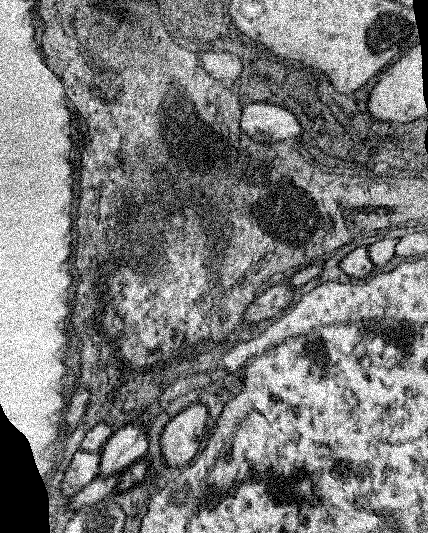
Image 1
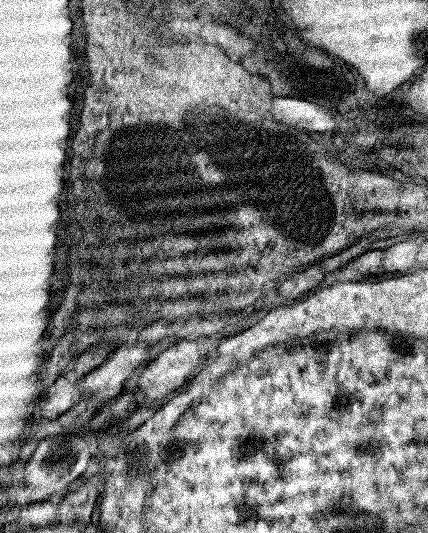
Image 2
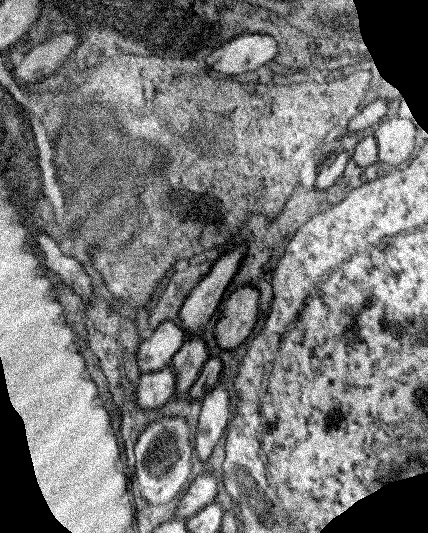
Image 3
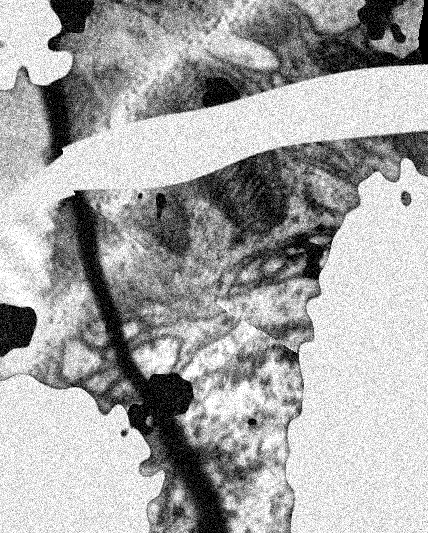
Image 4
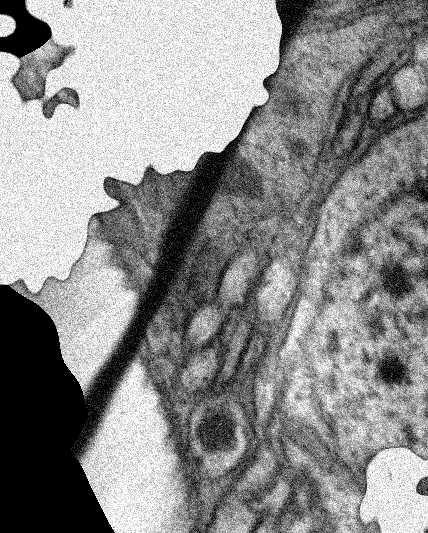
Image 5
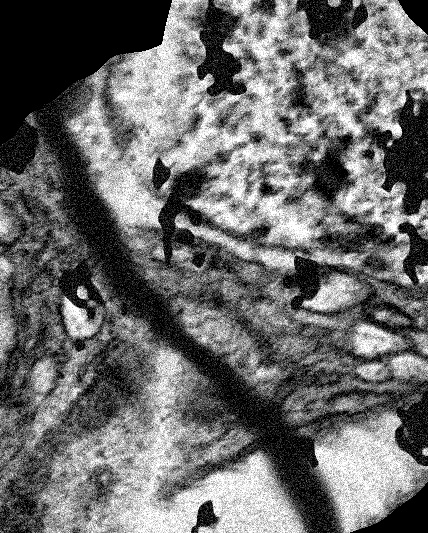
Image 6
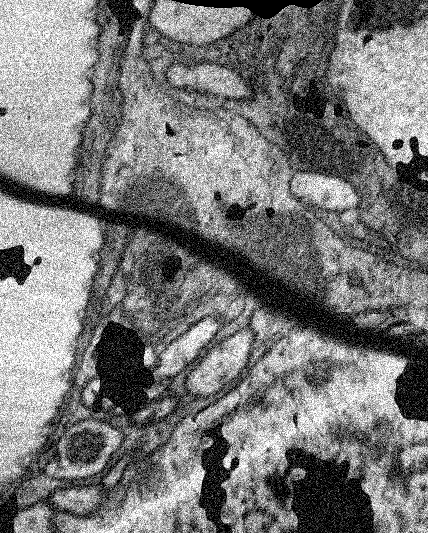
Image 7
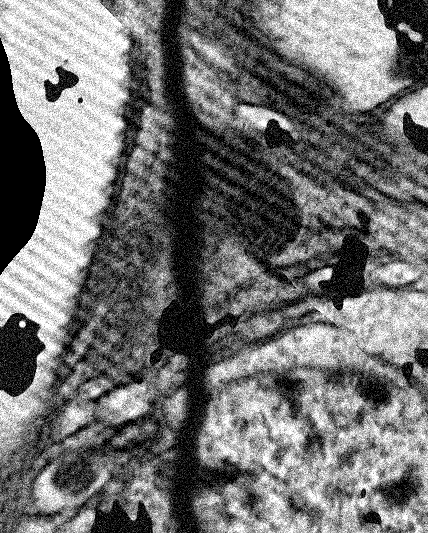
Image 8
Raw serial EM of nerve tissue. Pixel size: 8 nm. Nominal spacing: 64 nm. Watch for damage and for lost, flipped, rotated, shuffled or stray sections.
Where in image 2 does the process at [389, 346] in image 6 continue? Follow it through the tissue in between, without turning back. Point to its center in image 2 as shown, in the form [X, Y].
[106, 382]

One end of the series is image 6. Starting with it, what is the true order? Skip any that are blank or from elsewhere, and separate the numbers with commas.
6, 1, 8, 2, 4, 7, 5, 3

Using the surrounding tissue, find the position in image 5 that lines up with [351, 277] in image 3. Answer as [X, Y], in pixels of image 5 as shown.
[390, 227]

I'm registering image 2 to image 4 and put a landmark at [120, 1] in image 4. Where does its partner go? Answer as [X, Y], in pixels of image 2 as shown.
[206, 50]

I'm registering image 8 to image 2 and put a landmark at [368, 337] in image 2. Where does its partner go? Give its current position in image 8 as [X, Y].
[343, 380]

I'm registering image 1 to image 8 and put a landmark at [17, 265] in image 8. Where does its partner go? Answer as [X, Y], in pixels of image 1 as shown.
[6, 325]

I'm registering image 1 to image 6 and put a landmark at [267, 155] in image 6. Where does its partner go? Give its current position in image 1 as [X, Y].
[303, 414]

